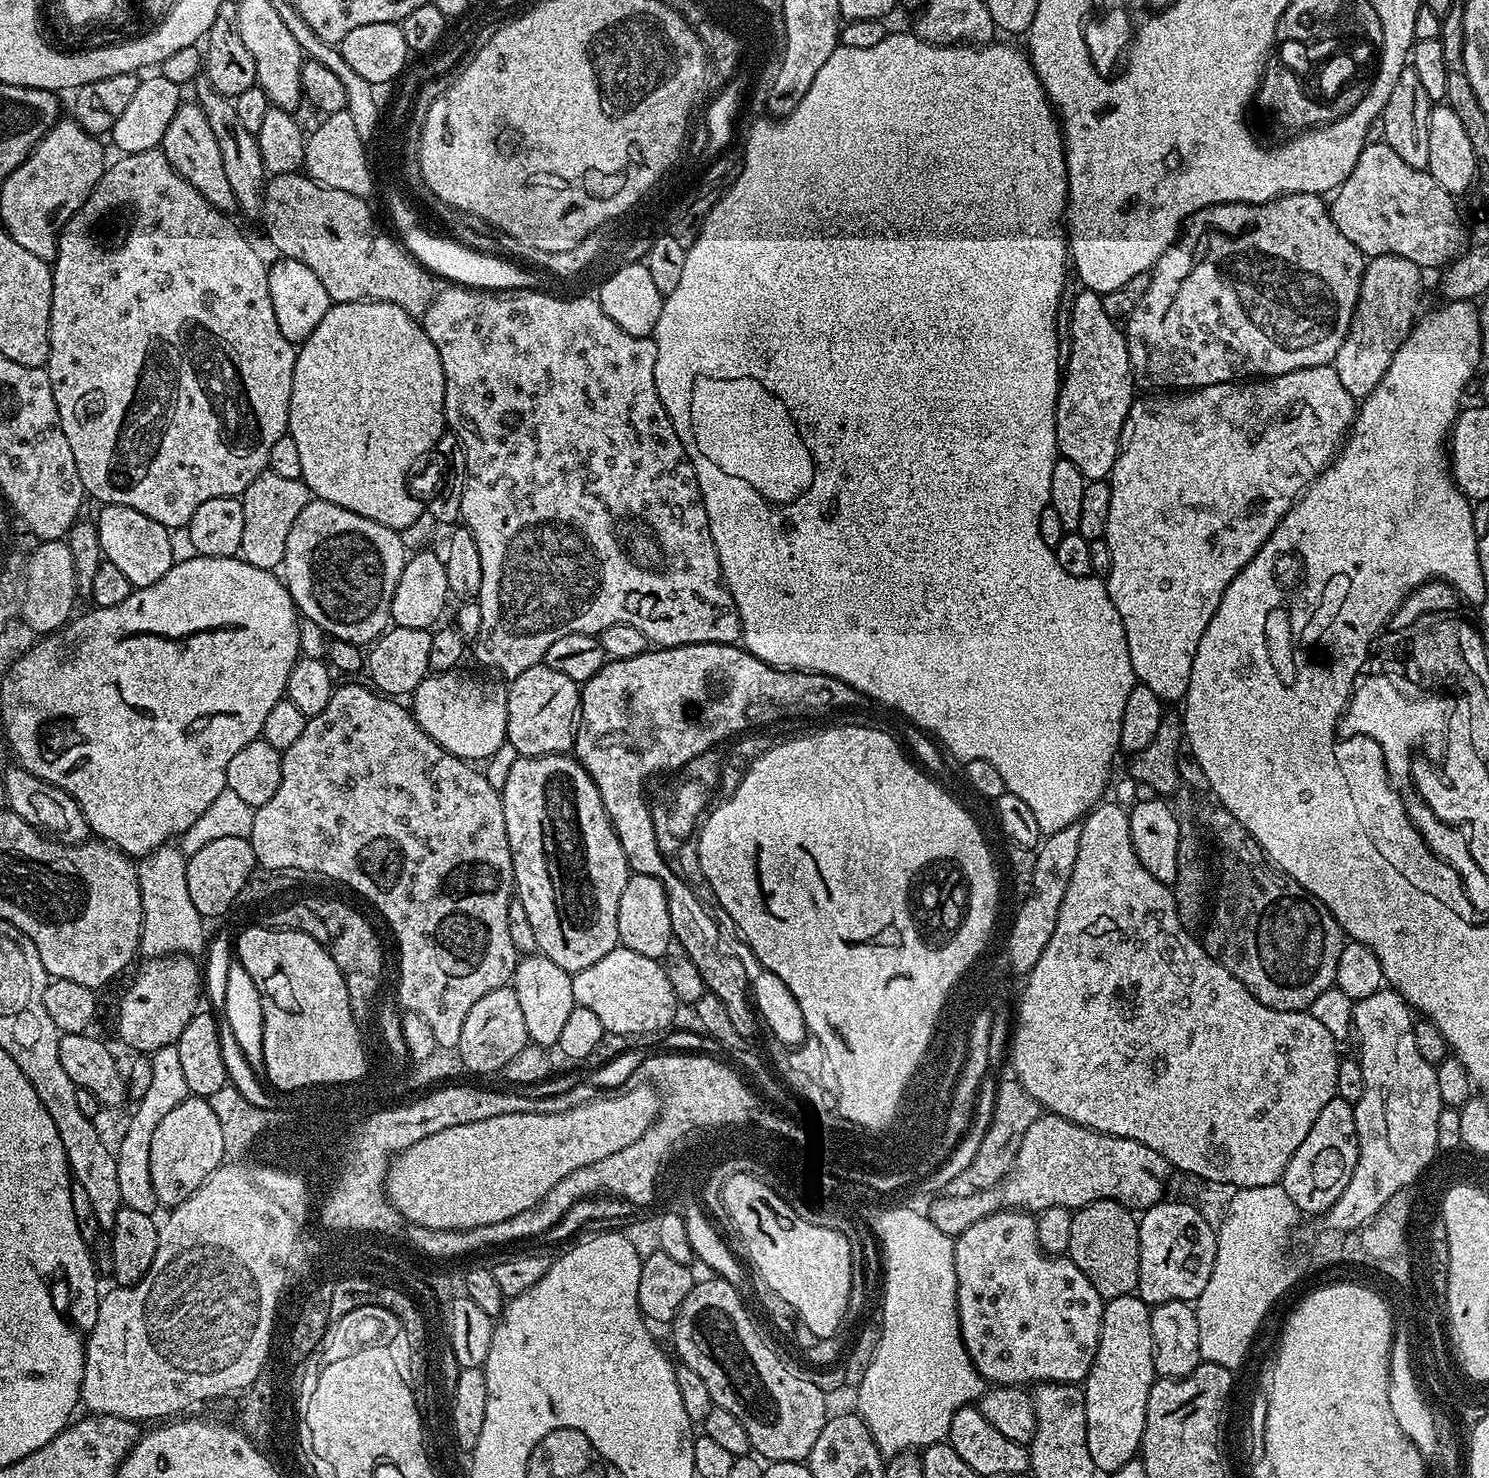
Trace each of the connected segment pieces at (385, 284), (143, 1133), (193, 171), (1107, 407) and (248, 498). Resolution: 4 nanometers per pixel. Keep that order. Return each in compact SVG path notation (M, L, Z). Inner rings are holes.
M299 171L287 172L281 176L272 176L264 185L264 232L268 240L277 248L281 257L302 262L302 266L310 266L322 286L326 286L326 294L333 304L358 302L359 300L381 300L394 306L402 306L406 314L423 318L430 302L434 302L438 291L438 280L433 273L424 268L404 249L395 235L383 232L376 225L372 212L368 209L369 201L362 197L348 194L346 190L330 189L318 184L307 174Z
M167 1044L160 1047L156 1052L151 1053L151 1076L150 1083L146 1088L146 1093L142 1096L140 1101L135 1105L136 1110L133 1112L126 1130L122 1136L120 1146L116 1149L116 1165L118 1166L118 1186L121 1187L123 1207L132 1210L141 1211L148 1215L153 1215L154 1210L157 1211L158 1205L156 1202L156 1195L154 1194L153 1183L150 1182L150 1145L151 1139L154 1138L154 1131L157 1130L159 1122L174 1110L182 1101L189 1099L190 1093L186 1086L186 1078L183 1077L182 1065L179 1064L178 1050L175 1044Z
M182 102L178 106L174 118L170 118L170 126L166 126L166 134L162 138L160 148L164 157L220 212L231 213L236 208L234 190L230 190L230 182L226 178L226 170L222 166L222 150L218 150L218 142L214 138L214 130L210 130L210 122L206 122L206 114L195 102Z
M1077 291L1071 306L1072 349L1066 352L1066 367L1056 399L1056 447L1063 459L1082 470L1085 481L1108 480L1134 399L1128 338L1121 325L1106 314L1101 293Z
M270 471L261 472L244 491L240 500L242 506L242 546L239 555L250 566L258 566L267 572L279 569L286 554L286 538L290 538L290 526L294 518L302 514L308 504L310 493L303 480L281 478Z

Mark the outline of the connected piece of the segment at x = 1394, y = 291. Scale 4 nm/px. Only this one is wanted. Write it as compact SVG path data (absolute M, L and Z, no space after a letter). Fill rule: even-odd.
M1380 255L1367 261L1360 280L1359 300L1351 330L1332 363L1342 386L1357 400L1364 399L1378 386L1394 354L1415 327L1418 304L1424 290L1422 276L1423 269L1400 255Z

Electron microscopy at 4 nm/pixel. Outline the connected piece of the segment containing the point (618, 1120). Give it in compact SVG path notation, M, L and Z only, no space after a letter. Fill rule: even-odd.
M640 1082L637 1088L631 1088L617 1091L615 1094L601 1095L601 1100L588 1098L583 1102L573 1103L570 1106L573 1108L568 1108L565 1112L535 1110L526 1113L504 1113L485 1121L470 1122L469 1125L451 1126L450 1129L438 1130L438 1134L430 1134L411 1144L389 1163L386 1173L386 1195L391 1200L393 1208L401 1212L411 1223L424 1228L432 1228L434 1231L466 1233L472 1228L486 1227L514 1218L516 1214L522 1213L522 1210L530 1210L530 1206L538 1203L550 1190L550 1186L554 1186L554 1182L566 1178L566 1174L574 1174L574 1170L582 1170L582 1166L590 1166L590 1162L598 1162L598 1158L610 1158L610 1154L618 1154L618 1150L630 1146L630 1142L638 1142L638 1138L642 1138L642 1134L646 1134L646 1130L656 1120L656 1115L660 1113L661 1093L644 1082Z

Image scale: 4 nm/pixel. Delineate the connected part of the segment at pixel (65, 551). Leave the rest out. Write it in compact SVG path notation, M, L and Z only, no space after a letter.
M64 540L41 542L27 557L25 576L25 598L21 603L20 612L22 620L36 634L47 634L63 628L73 615L72 607L75 606L76 600L78 601L76 567L74 557L70 554L70 546Z

